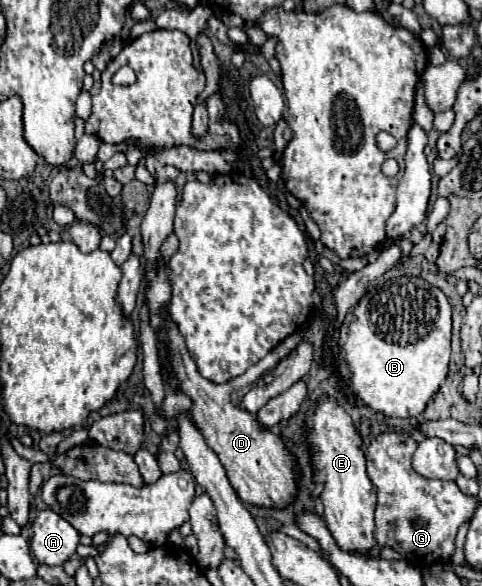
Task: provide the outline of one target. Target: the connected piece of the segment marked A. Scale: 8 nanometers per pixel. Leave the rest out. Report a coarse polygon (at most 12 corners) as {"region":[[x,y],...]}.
{"region":[[55,511],[33,521],[31,551],[43,565],[63,565],[79,533]]}

